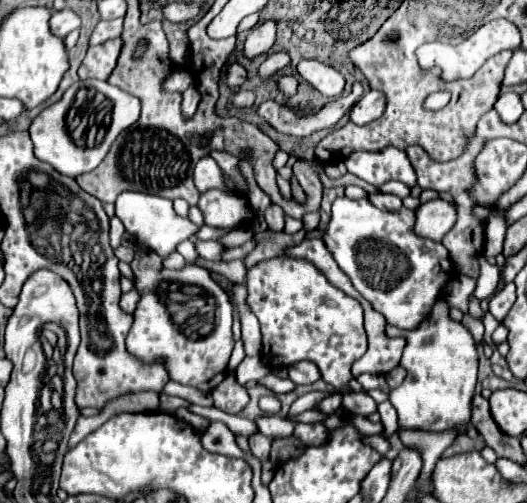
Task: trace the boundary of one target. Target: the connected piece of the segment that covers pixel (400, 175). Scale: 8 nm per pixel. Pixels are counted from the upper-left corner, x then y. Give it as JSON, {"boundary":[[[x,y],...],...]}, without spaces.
{"boundary":[[[386,148],[378,152],[354,152],[344,158],[348,172],[370,182],[372,186],[382,186],[384,182],[398,180],[410,188],[417,184],[416,173],[404,150]]]}

